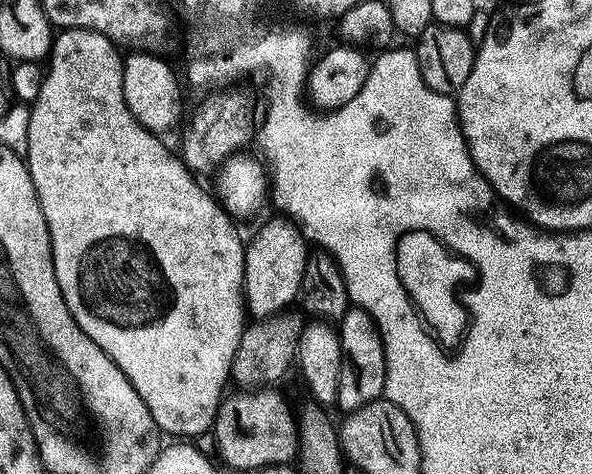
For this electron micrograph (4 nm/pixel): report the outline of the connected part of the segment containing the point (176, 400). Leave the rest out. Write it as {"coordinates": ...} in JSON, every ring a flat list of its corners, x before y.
{"coordinates":[[66,28,56,33,53,51,47,60,49,68,47,66,44,73,42,89,39,90,38,97,32,100,29,109,27,154,24,159,29,166,31,182,35,182,39,206,47,222,49,241,53,247,55,278,67,302,67,310,71,310,83,334,87,334,87,338,91,338,91,342,102,348,113,359,115,366,123,370,131,386,135,386,139,398,143,398,147,410,151,410,151,418,155,418,162,433,169,435,170,432,173,438,196,438,212,429,213,421,217,418,217,407,226,391,225,383,230,383,231,380,235,350,239,350,239,338,247,326,245,244,240,234,233,229,234,218,212,195,209,197,201,189,201,184,197,181,200,179,185,167,180,155,174,149,172,152,160,135,145,129,128,109,123,94,125,61,122,54,117,52,120,52,118,45,98,32]]}

